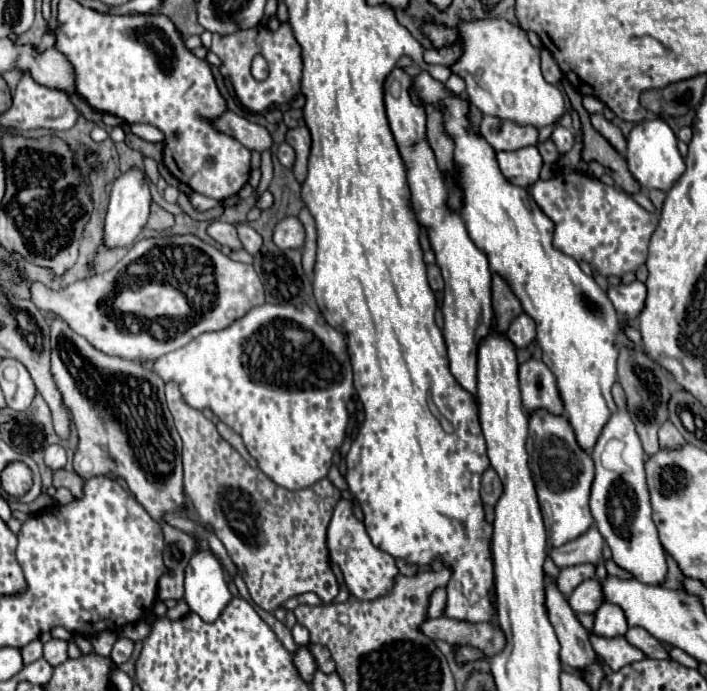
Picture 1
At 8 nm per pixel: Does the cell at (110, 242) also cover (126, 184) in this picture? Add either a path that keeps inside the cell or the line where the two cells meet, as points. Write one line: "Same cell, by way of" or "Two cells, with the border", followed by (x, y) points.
Same cell, by way of (120, 215)

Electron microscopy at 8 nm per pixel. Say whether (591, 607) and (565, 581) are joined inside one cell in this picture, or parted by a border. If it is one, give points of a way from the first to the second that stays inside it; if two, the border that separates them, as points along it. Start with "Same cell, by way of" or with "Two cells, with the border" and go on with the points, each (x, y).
Two cells, with the border (568, 598), (573, 594), (573, 591), (583, 581), (586, 581), (587, 579), (596, 578)

